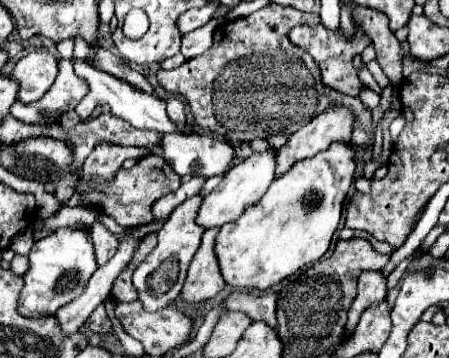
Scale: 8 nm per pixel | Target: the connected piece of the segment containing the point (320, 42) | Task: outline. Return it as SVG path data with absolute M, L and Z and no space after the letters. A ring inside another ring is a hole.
M318 24L318 26L296 26L290 30L290 40L294 44L298 44L300 48L304 48L316 60L316 64L320 66L320 72L322 72L322 82L326 86L340 90L344 94L350 94L350 96L358 96L358 90L362 84L358 80L356 68L352 66L352 58L356 54L360 54L370 44L370 38L360 28L356 28L354 40L348 40L342 30L332 32L332 30L324 28L322 24ZM360 42L362 42L362 48L360 48Z

